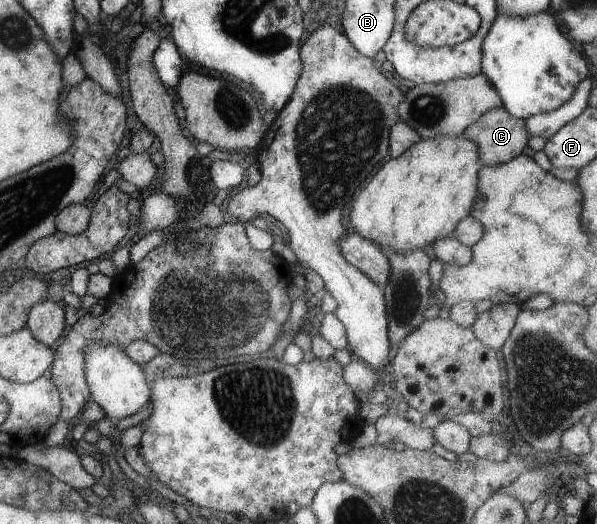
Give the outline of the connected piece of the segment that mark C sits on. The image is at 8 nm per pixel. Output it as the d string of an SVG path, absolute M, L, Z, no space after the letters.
M503 106L482 114L461 136L478 144L479 160L489 167L519 156L531 138L525 121L511 116Z

